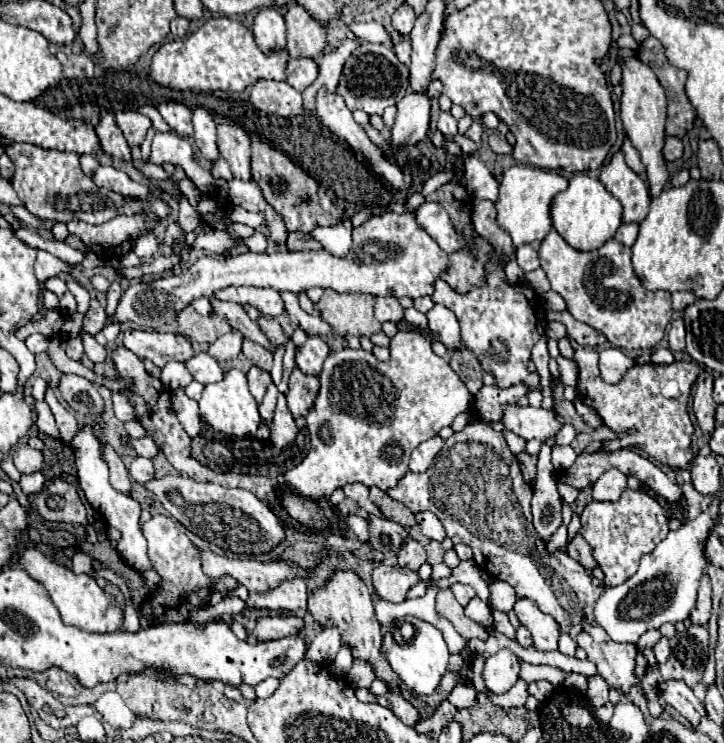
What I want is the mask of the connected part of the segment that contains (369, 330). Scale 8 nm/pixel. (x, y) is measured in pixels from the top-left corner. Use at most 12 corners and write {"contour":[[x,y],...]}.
{"contour":[[324,289],[314,309],[336,337],[380,331],[374,297]]}

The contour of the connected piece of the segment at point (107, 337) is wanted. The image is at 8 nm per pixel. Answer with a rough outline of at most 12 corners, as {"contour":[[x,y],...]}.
{"contour":[[122,323],[108,325],[96,335],[96,341],[106,345],[120,333]]}

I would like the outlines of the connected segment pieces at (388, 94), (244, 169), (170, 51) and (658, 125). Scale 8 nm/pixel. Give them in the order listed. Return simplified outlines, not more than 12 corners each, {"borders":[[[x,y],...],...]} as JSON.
{"borders":[[[380,43],[346,59],[338,95],[382,115],[408,89],[408,67]],[[218,125],[218,149],[236,179],[248,181],[250,139],[238,125]],[[228,17],[164,43],[148,77],[212,93],[286,79],[288,51],[264,55]],[[638,57],[622,63],[622,117],[650,195],[668,181],[666,91]]]}

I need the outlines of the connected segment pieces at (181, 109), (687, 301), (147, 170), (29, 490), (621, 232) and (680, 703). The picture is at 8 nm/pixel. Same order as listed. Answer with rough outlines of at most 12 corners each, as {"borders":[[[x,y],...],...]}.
{"borders":[[[162,103],[158,111],[174,133],[192,135],[192,111],[182,103]],[[690,291],[672,293],[672,309],[684,311],[696,297]],[[142,161],[142,173],[150,179],[166,179],[160,165]],[[42,473],[24,475],[20,487],[26,495],[40,493],[44,487]],[[636,223],[620,225],[614,239],[632,247]],[[664,681],[660,699],[692,727],[706,717],[704,703],[686,683]]]}

